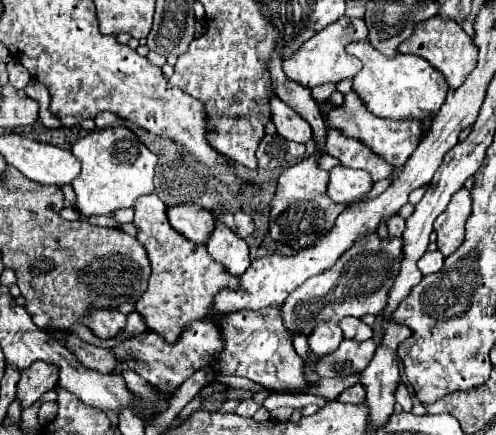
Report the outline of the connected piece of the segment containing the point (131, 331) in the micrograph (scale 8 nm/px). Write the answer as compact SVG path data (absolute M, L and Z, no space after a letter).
M129 312L127 314L129 320L125 324L125 332L121 332L121 336L115 336L115 340L119 338L129 338L129 336L137 336L137 334L143 334L147 332L147 324L145 324L145 318L139 314L139 312Z

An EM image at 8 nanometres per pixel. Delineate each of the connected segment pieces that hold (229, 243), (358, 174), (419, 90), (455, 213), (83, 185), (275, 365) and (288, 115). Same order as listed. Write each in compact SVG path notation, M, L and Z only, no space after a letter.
M215 224L215 230L207 242L207 252L217 260L225 272L231 276L239 276L247 270L251 264L249 260L249 248L245 240L241 240L237 234L233 234L227 226Z
M335 166L329 172L327 196L335 202L353 204L365 198L365 194L369 194L371 188L373 188L373 178L369 176L369 172L353 170L345 166Z
M355 42L347 46L347 52L357 56L363 62L360 70L353 78L352 89L367 106L369 112L381 118L391 120L417 120L423 122L429 116L435 116L445 102L445 78L437 72L427 60L409 54L397 54L395 58L387 58L377 52L369 42Z
M461 188L453 194L453 200L447 204L447 210L435 220L433 228L437 232L437 248L441 254L449 256L455 252L465 236L465 222L471 212L471 196L467 188Z
M127 126L93 130L85 138L77 140L71 150L81 162L81 174L73 180L71 186L77 194L77 210L83 216L109 216L113 210L129 208L139 196L153 192L157 156Z
M263 308L263 310L239 310L233 314L227 314L221 320L221 330L225 338L225 350L219 354L219 362L215 370L223 374L233 374L233 376L245 376L269 390L281 392L281 394L303 394L303 390L309 386L309 380L305 378L305 362L297 356L291 340L289 340L289 330L281 322L279 308Z
M277 96L271 98L271 116L277 126L279 136L293 142L301 142L301 144L307 144L309 140L313 140L311 126L297 112L293 112L293 108L281 102Z

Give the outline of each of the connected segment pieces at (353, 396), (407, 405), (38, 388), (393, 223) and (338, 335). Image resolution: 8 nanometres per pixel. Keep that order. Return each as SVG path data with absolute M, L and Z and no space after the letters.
M355 384L347 390L343 390L339 396L337 396L339 402L351 402L351 404L359 404L365 400L365 388L361 384Z
M399 382L399 386L397 386L395 400L403 406L403 410L411 410L411 396L409 396L409 390L407 390L407 386L403 382Z
M43 360L33 362L25 372L21 372L21 380L17 384L17 396L21 408L29 408L35 404L47 390L57 384L57 368L53 364L43 364Z
M397 214L393 216L389 222L387 222L387 230L389 230L389 236L391 238L399 238L403 234L403 228L405 228L405 220Z
M321 322L309 334L309 348L315 356L327 356L329 352L339 348L341 340L343 340L343 332L337 324Z

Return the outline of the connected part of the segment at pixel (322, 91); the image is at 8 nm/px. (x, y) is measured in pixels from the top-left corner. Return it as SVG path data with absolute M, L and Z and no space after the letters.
M329 83L311 89L311 94L316 102L327 100L336 91L336 84Z

